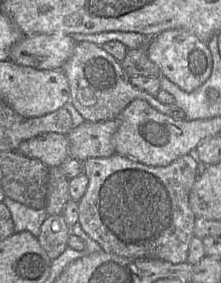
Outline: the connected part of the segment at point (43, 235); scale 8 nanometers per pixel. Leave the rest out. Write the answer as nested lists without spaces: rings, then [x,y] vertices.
[[[62,214],[48,215],[43,222],[38,240],[51,260],[59,257],[68,247],[70,230]]]

